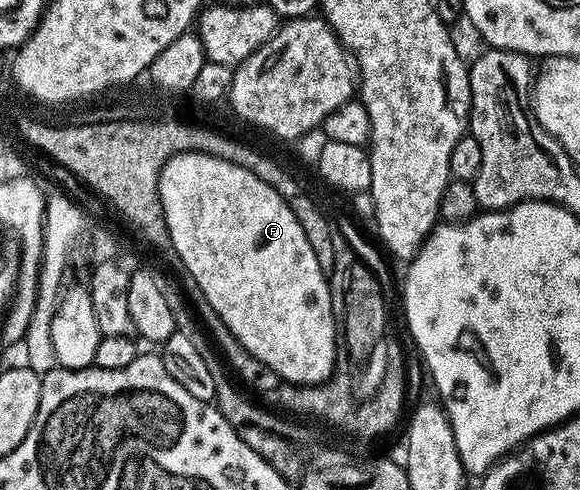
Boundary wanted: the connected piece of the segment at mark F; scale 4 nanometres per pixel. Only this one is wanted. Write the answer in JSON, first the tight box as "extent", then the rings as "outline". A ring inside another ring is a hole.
{"extent":[158,153,340,385],"outline":[[[175,153],[168,158],[158,174],[158,198],[162,204],[162,218],[170,232],[170,244],[173,245],[180,259],[183,260],[185,272],[190,273],[200,285],[200,291],[212,303],[216,315],[236,335],[236,339],[243,345],[252,357],[260,359],[262,365],[267,365],[283,382],[290,382],[294,385],[319,385],[329,380],[334,371],[334,362],[340,357],[340,331],[336,326],[334,308],[330,298],[330,282],[327,274],[316,263],[316,251],[312,251],[312,243],[308,243],[308,235],[304,235],[304,227],[296,223],[296,215],[284,203],[284,199],[268,183],[264,183],[262,177],[252,175],[244,167],[240,167],[231,161],[225,161],[219,157],[213,157],[210,153]]]}

